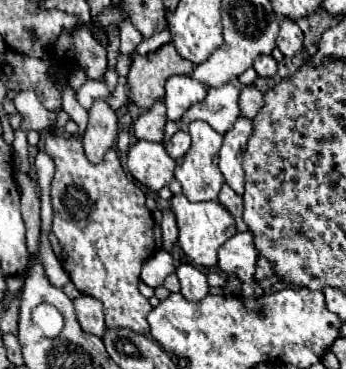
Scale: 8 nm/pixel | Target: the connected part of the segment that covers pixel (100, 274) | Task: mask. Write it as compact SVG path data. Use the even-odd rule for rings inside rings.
M47 129L43 135L43 151L55 163L55 177L51 183L51 201L53 201L53 233L57 235L63 257L61 263L69 273L71 281L83 295L91 295L105 305L105 323L107 327L127 327L135 333L149 333L147 313L151 311L149 299L145 299L139 289L139 273L143 263L157 251L153 241L153 217L145 205L145 193L139 185L129 179L117 157L117 149L111 147L101 163L91 163L83 151L79 137L61 137L53 129Z

